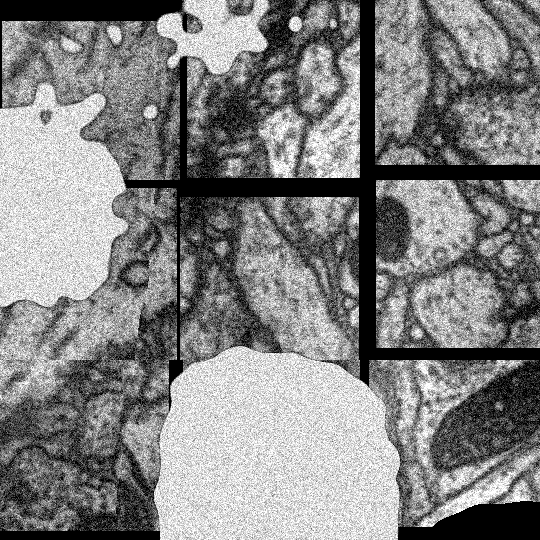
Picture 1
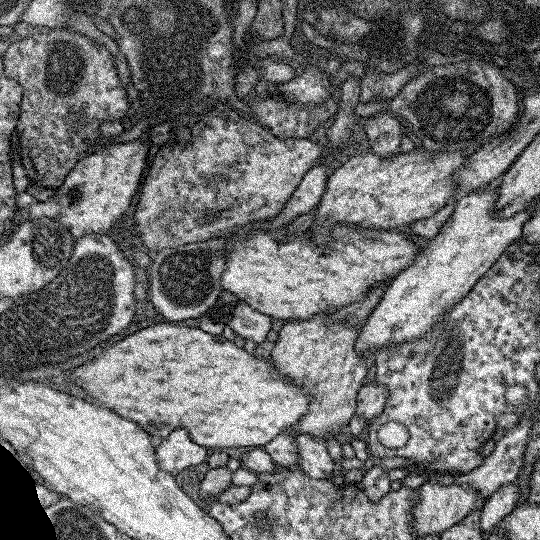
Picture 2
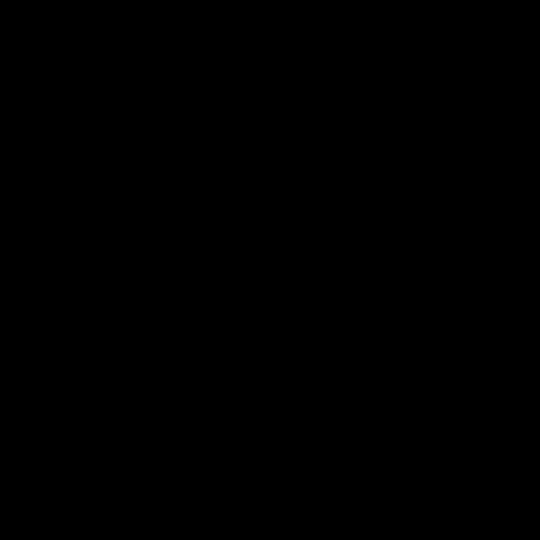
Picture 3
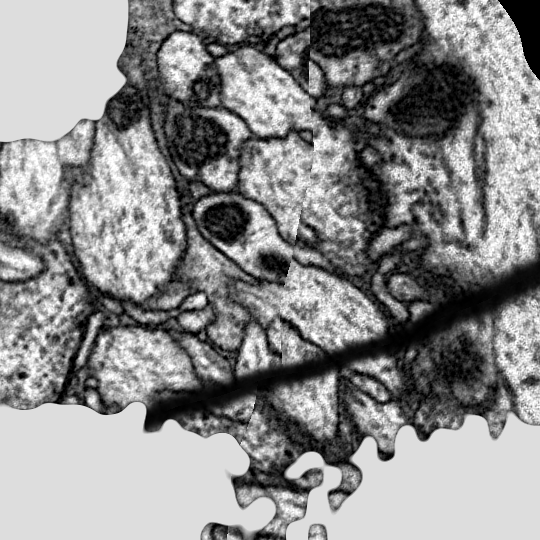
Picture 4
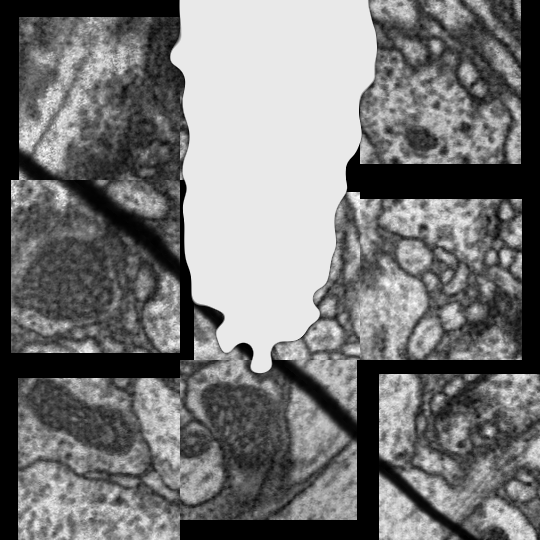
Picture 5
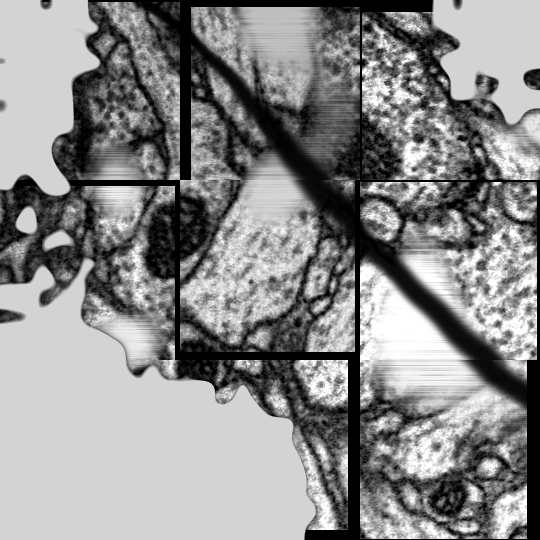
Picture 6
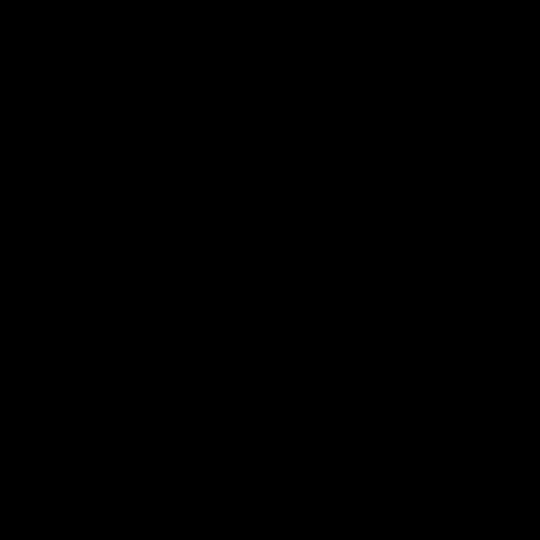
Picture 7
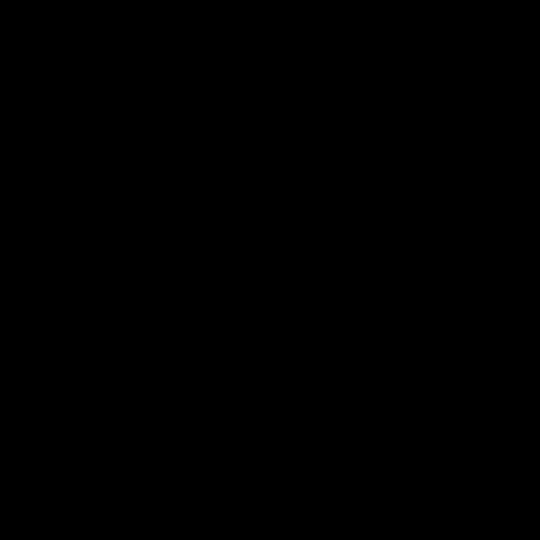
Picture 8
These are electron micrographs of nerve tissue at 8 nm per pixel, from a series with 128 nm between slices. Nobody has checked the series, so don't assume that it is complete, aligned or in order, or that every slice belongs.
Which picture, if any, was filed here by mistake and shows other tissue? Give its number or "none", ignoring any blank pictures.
none

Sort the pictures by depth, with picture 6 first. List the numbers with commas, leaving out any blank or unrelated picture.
6, 2, 5, 4, 1

